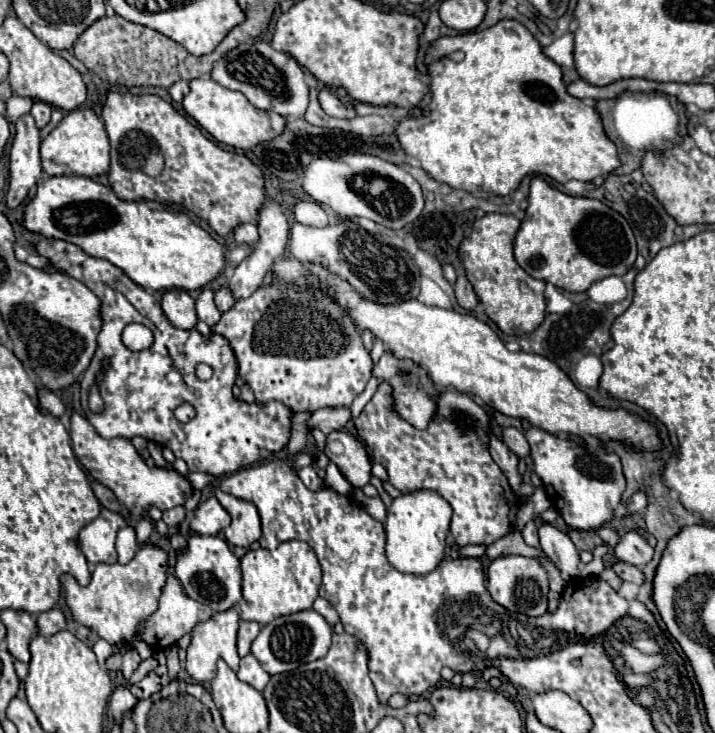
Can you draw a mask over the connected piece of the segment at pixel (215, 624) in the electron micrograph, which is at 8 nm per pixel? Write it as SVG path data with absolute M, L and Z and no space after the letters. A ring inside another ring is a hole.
M229 608L225 612L215 612L209 620L199 622L191 632L191 644L187 648L185 668L189 676L197 682L211 682L215 676L215 664L223 658L235 672L239 668L239 654L237 654L237 628L239 628L239 612Z

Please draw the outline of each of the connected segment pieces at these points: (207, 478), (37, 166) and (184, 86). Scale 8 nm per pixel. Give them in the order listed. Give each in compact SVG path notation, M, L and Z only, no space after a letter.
M191 472L191 474L187 476L187 480L191 482L191 486L193 486L195 490L203 490L205 486L209 486L209 484L215 480L215 476L205 474L205 472Z
M31 114L19 116L15 122L15 138L11 146L11 180L9 180L9 192L7 192L7 208L17 208L29 194L29 190L35 186L39 174L41 174L41 160L39 160L39 128L35 126L35 120Z
M181 80L181 82L175 82L171 88L169 88L169 94L173 98L173 102L181 104L183 98L189 94L189 82L187 80Z

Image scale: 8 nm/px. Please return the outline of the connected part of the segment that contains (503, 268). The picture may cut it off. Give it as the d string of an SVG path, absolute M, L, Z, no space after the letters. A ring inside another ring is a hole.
M485 214L483 218L475 220L471 236L467 236L459 248L459 256L465 266L465 274L467 274L469 282L473 284L475 294L479 296L481 304L485 306L485 314L499 326L501 332L505 332L509 336L533 332L535 328L539 328L539 324L543 324L545 314L547 314L547 310L545 310L545 282L529 276L517 264L515 254L513 254L513 242L515 242L515 234L517 234L519 226L521 226L521 220L515 218L513 214Z

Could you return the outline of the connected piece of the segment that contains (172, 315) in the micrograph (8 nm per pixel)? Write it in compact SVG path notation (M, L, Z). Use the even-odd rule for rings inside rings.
M167 290L161 300L165 316L171 320L173 326L189 330L197 322L195 314L195 300L185 290Z

